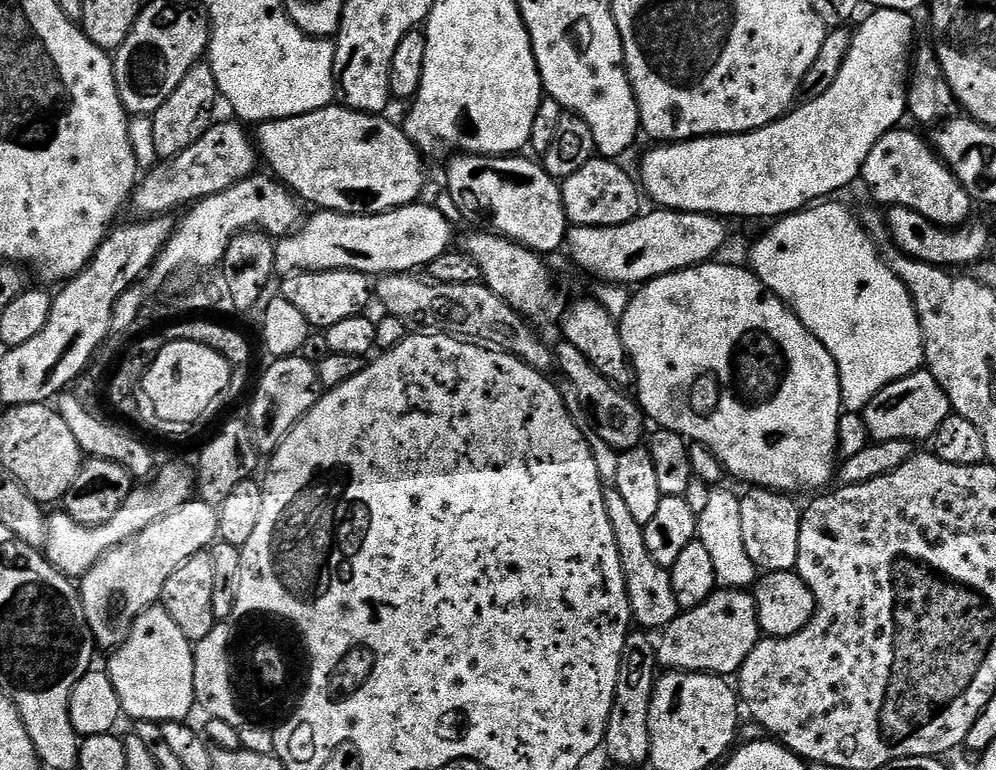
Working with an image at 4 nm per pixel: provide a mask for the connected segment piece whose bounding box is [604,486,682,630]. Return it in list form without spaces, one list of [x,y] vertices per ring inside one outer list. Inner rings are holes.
[[[605,487],[604,501],[606,518],[610,518],[610,530],[614,530],[614,542],[618,546],[618,558],[622,562],[622,574],[626,582],[626,594],[633,621],[644,630],[668,628],[670,622],[674,622],[674,618],[682,611],[678,606],[678,598],[674,598],[671,571],[654,562],[654,557],[650,555],[650,550],[646,546],[644,525],[639,524],[630,515],[630,510],[626,507],[622,494],[618,494],[616,487]]]

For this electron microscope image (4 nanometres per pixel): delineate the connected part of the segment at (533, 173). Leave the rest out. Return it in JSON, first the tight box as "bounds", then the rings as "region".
{"bounds":[448,154,568,254],"region":[[[471,154],[453,155],[448,164],[448,192],[452,200],[464,212],[489,212],[492,215],[491,227],[499,235],[513,240],[516,244],[526,246],[531,252],[549,254],[565,247],[568,238],[568,215],[562,202],[560,184],[552,176],[543,163],[527,160],[524,154],[510,156],[473,156]]]}

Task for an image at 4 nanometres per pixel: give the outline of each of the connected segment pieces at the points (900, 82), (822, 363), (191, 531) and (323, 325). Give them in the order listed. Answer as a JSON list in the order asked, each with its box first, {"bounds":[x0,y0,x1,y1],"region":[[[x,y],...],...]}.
[{"bounds":[638,8,916,220],"region":[[[878,8],[871,14],[873,16],[868,16],[861,22],[860,29],[855,29],[852,32],[852,45],[846,54],[846,62],[842,62],[842,70],[838,70],[838,78],[834,78],[834,86],[830,86],[830,90],[826,90],[826,94],[822,94],[822,98],[814,98],[801,103],[781,116],[779,120],[774,121],[773,124],[767,124],[765,128],[755,128],[752,132],[737,132],[735,136],[702,136],[698,140],[664,142],[659,146],[652,146],[656,148],[650,149],[645,154],[644,161],[640,164],[640,176],[638,172],[638,180],[646,193],[647,199],[649,196],[656,203],[653,205],[659,206],[661,209],[675,208],[678,212],[707,212],[710,216],[719,216],[721,218],[745,216],[748,220],[760,220],[763,216],[772,216],[771,218],[791,216],[793,212],[801,212],[803,208],[823,201],[825,198],[835,197],[832,196],[835,192],[842,191],[847,184],[852,184],[855,180],[859,181],[870,150],[874,150],[874,146],[878,141],[887,132],[891,132],[893,128],[897,127],[903,121],[900,119],[906,116],[908,112],[906,89],[910,79],[910,61],[914,56],[912,39],[916,36],[916,28],[912,25],[913,17],[909,13],[890,10],[889,8]]]},{"bounds":[618,262,842,494],"region":[[[720,262],[699,264],[693,268],[683,268],[677,272],[659,276],[639,285],[631,293],[626,314],[622,314],[618,323],[620,337],[625,350],[628,351],[634,373],[634,389],[636,388],[635,395],[638,397],[638,403],[651,423],[653,420],[660,428],[676,432],[689,442],[706,446],[722,462],[725,473],[729,477],[737,476],[738,479],[745,480],[745,485],[771,488],[773,492],[785,494],[812,491],[815,493],[817,490],[827,489],[831,485],[828,483],[834,480],[838,472],[836,447],[838,446],[838,426],[842,415],[838,366],[834,358],[830,358],[826,346],[822,346],[822,342],[818,342],[818,338],[814,338],[814,334],[810,334],[810,330],[802,326],[802,322],[791,307],[780,301],[756,277],[755,272],[747,267],[735,268],[732,264],[716,263]]]},{"bounds":[79,498,220,650],"region":[[[193,498],[186,501],[174,514],[158,518],[125,544],[110,550],[79,581],[80,601],[88,631],[101,649],[115,650],[130,634],[132,623],[147,608],[160,604],[162,586],[194,554],[211,549],[220,534],[220,510],[217,505]]]},{"bounds":[278,270,374,330],"region":[[[322,270],[321,272],[293,272],[283,277],[284,285],[278,288],[279,295],[286,298],[286,302],[292,303],[311,324],[313,329],[326,330],[330,326],[342,322],[345,318],[354,318],[365,311],[368,303],[374,300],[374,284],[369,277],[362,272],[354,270]]]}]

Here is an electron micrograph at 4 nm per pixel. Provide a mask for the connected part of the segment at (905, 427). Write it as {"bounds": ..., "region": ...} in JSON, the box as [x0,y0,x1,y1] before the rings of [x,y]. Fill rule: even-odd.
{"bounds":[862,370,953,442],"region":[[[926,370],[911,372],[906,378],[886,386],[864,408],[862,413],[869,437],[873,441],[910,440],[913,442],[931,441],[938,426],[953,415],[950,402],[946,398],[946,390],[938,386],[936,379]]]}

